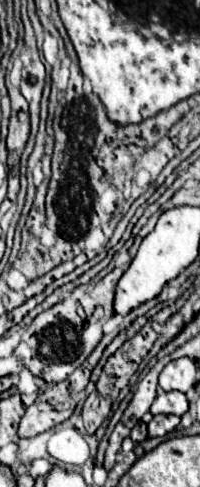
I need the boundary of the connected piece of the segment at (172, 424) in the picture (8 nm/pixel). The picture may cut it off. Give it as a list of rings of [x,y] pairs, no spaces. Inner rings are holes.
[[[155,415],[149,423],[149,437],[163,437],[179,425],[177,415]]]

